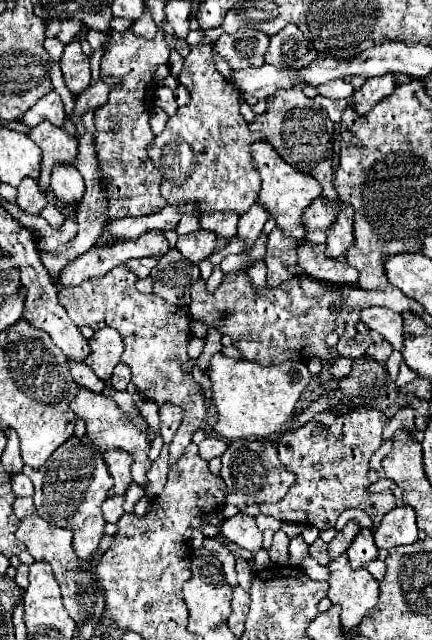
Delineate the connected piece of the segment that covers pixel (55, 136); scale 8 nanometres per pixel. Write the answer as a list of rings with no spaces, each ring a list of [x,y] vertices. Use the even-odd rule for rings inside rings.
[[[42,122],[42,124],[34,126],[28,132],[28,136],[42,150],[42,172],[38,178],[38,186],[42,192],[46,192],[50,186],[52,168],[74,162],[74,154],[78,150],[78,140],[68,136],[66,132],[62,132],[60,128],[56,128],[50,122]]]

